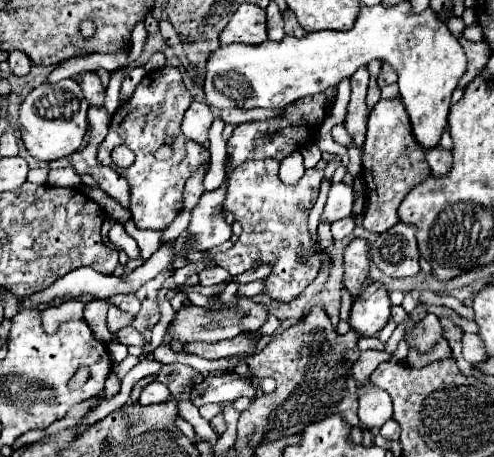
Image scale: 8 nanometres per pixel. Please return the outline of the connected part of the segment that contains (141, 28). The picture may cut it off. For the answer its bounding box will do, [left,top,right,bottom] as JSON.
[121,22,148,68]

